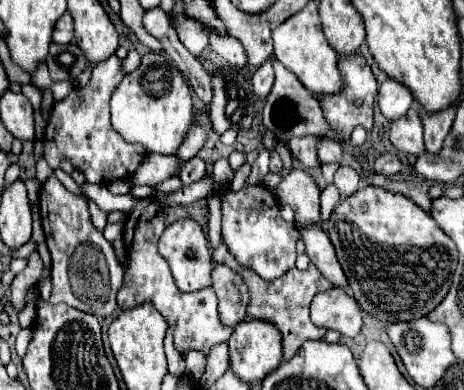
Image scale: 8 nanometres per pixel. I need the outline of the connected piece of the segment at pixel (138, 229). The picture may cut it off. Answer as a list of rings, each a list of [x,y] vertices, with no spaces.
[[[154,198],[140,200],[130,212],[124,224],[124,242],[128,250],[128,272],[124,276],[124,286],[118,292],[118,306],[122,310],[132,308],[134,304],[152,302],[156,310],[168,320],[168,324],[176,324],[174,344],[184,354],[186,350],[202,350],[208,354],[210,346],[218,342],[228,342],[234,328],[224,328],[216,310],[216,294],[212,288],[202,288],[196,292],[180,292],[176,288],[176,280],[172,280],[172,272],[168,262],[158,254],[158,240],[164,232],[164,208]]]

